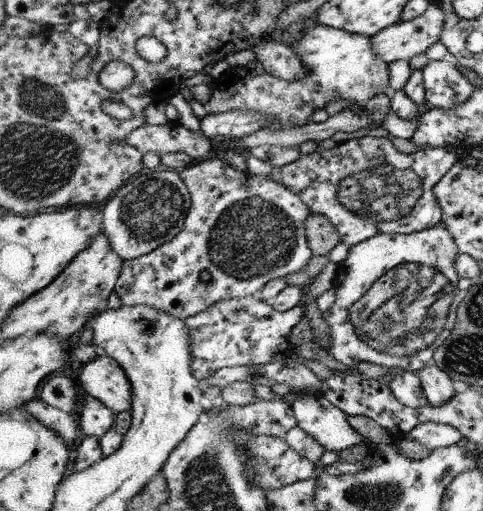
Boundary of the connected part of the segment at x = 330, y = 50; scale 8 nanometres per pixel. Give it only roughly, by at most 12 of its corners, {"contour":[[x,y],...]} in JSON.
{"contour":[[325,25],[289,44],[286,80],[254,59],[211,82],[207,115],[304,127],[330,100],[390,94],[371,39]]}

